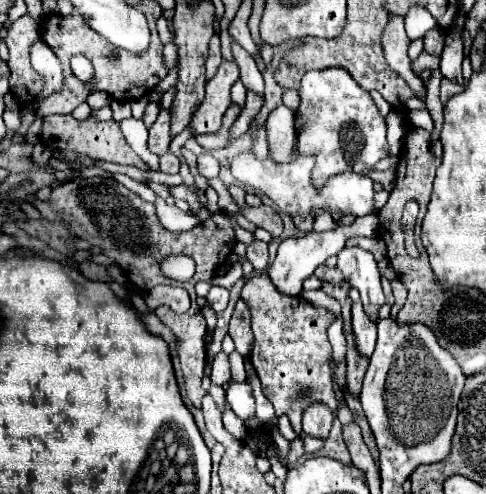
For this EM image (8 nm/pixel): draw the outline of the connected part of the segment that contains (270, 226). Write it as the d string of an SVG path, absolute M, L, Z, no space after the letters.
M258 206L258 208L246 208L242 210L242 214L248 220L262 220L262 228L272 232L272 238L278 238L282 234L282 218L278 216L276 210L272 210L270 206Z

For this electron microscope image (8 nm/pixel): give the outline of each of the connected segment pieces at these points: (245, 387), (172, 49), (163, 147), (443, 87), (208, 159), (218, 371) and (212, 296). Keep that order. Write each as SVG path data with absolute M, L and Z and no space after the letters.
M232 382L228 392L226 392L226 400L232 406L232 410L236 412L236 416L242 418L244 422L250 420L256 414L256 410L254 410L256 408L254 394L252 394L250 384L246 384L246 382L240 382L240 384Z
M168 42L168 44L164 46L164 66L166 66L166 70L168 70L168 72L176 66L176 60L178 60L176 44L174 44L174 42Z
M160 110L158 120L150 128L150 138L148 138L148 148L152 154L162 156L168 152L170 146L170 110Z
M442 78L442 84L440 84L440 98L442 98L442 102L446 102L450 96L454 96L454 94L458 94L458 92L462 92L462 90L464 90L462 84L456 84L456 82L452 82L452 80Z
M200 154L198 156L198 172L202 176L206 176L208 180L210 178L216 178L218 176L218 170L220 170L220 166L218 166L218 160L216 158L212 158L210 154Z
M218 352L214 356L214 362L212 362L212 382L218 384L218 386L230 382L230 364L228 364L228 354L226 352Z
M214 286L214 288L210 290L210 294L206 296L206 300L208 300L208 304L210 304L212 308L226 308L226 306L228 306L228 300L230 300L230 294L228 294L228 290L222 288L222 286Z

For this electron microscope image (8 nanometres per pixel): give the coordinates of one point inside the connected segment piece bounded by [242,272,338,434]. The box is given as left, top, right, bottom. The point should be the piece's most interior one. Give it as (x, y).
(291, 354)

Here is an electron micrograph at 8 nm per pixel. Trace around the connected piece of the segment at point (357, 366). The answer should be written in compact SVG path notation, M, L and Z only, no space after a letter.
M354 340L348 342L348 354L346 354L346 362L348 362L348 390L352 392L352 396L358 398L360 388L362 388L362 378L366 374L368 368L368 360L360 358L360 354L356 354L354 348Z

